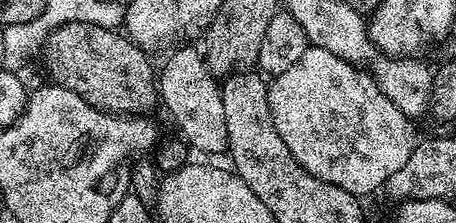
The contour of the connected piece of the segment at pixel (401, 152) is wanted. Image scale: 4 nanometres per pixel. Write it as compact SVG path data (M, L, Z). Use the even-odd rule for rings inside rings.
M308 46L295 65L270 81L267 101L281 142L289 146L289 154L301 162L303 169L313 174L313 178L341 186L341 190L360 198L366 198L378 188L380 191L387 179L409 162L409 154L413 154L417 143L415 128L411 125L414 123L385 98L370 71L337 58L337 54L329 54L329 50Z

